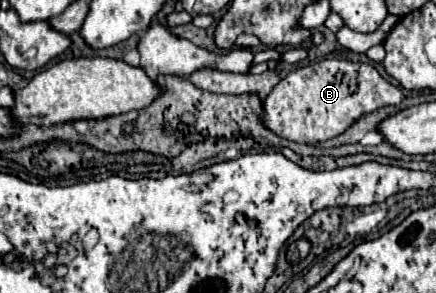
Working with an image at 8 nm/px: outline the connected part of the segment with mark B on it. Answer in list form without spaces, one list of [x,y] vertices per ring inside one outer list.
[[[328,58],[310,62],[280,80],[274,92],[264,100],[264,124],[282,138],[316,144],[342,134],[362,114],[388,104],[400,104],[402,100],[402,90],[386,82],[374,66]]]

